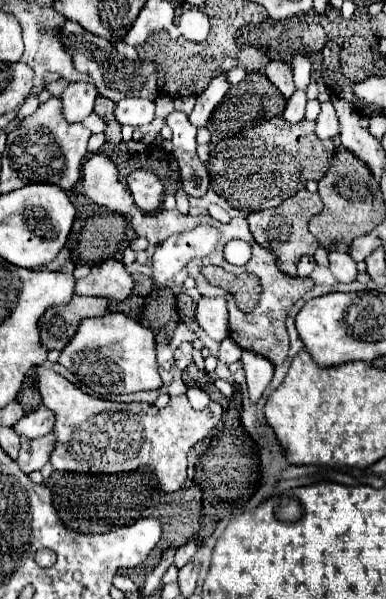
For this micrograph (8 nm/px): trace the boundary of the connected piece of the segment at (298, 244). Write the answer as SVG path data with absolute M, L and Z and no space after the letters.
M301 190L293 196L289 196L285 202L281 202L277 208L269 208L269 210L259 210L259 212L251 212L249 214L249 228L253 238L267 250L273 250L277 256L277 266L281 272L293 276L297 274L295 266L299 262L301 256L305 254L315 254L315 250L321 246L317 242L317 238L313 238L313 234L309 232L309 220L319 214L323 210L323 202L319 198L319 194L311 194L309 190Z

